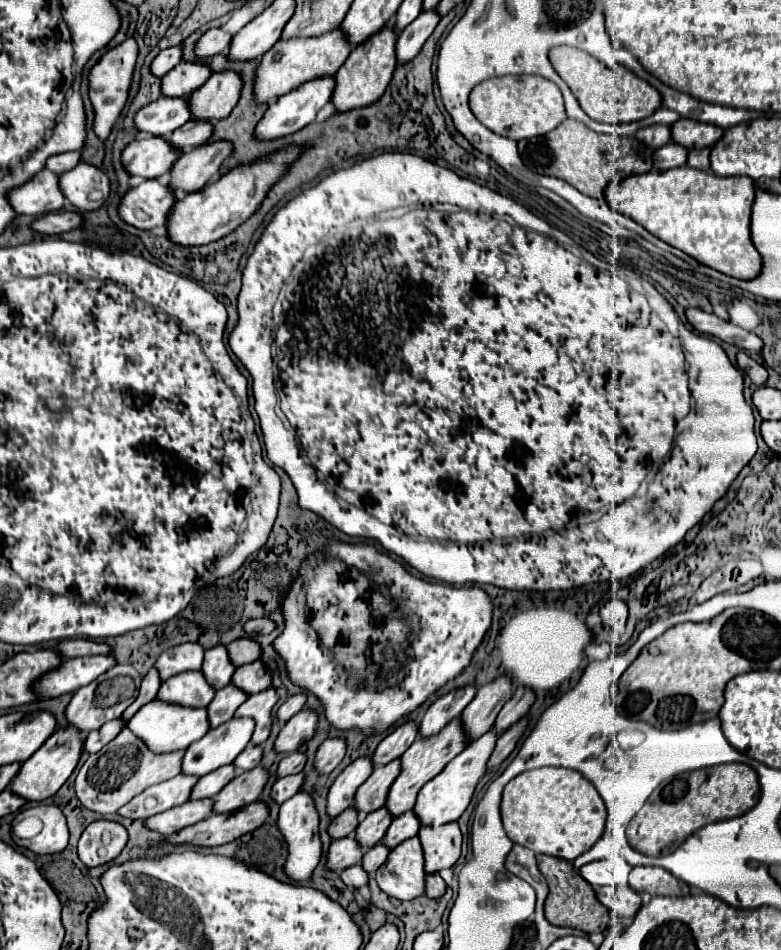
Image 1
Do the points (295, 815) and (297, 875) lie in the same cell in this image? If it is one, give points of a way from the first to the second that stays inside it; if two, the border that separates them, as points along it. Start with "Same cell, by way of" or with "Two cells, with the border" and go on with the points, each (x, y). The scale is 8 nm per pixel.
Same cell, by way of (304, 863)

